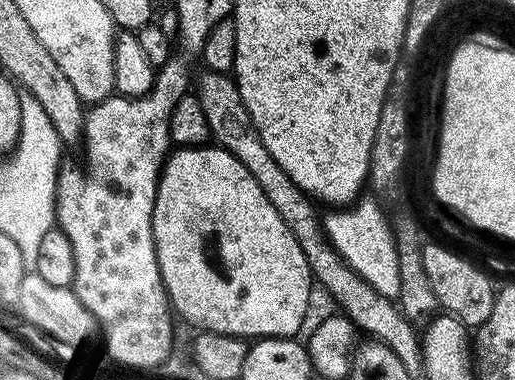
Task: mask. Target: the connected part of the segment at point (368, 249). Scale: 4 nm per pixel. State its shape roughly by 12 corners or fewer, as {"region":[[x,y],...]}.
{"region":[[376,198],[324,216],[325,236],[376,291],[400,293],[394,228]]}

